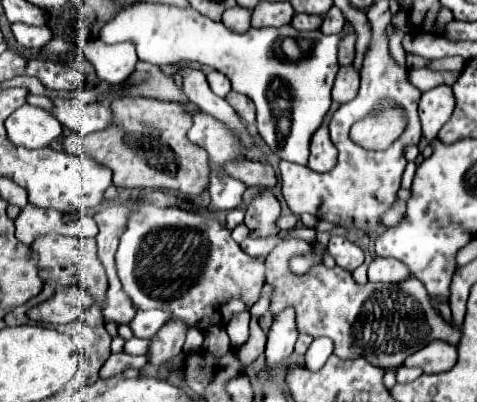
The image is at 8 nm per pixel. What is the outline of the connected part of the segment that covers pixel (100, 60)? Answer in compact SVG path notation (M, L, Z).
M88 41L84 47L86 59L94 65L98 79L108 85L122 83L124 79L134 73L134 67L138 63L136 49L132 43L118 43L118 45L108 45L104 41Z

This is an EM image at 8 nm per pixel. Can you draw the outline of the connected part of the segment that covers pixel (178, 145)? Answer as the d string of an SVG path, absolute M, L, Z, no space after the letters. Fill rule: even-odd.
M116 97L112 101L116 125L104 133L80 137L72 133L64 139L68 153L84 153L106 165L114 173L114 185L124 189L170 189L182 195L200 195L210 183L210 157L194 145L186 133L192 127L192 115L178 101L150 97Z

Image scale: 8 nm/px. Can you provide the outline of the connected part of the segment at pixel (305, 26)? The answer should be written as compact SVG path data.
M298 13L298 15L294 15L294 19L292 19L290 25L292 25L294 29L298 29L298 31L314 31L314 29L320 27L320 21L322 21L320 15Z

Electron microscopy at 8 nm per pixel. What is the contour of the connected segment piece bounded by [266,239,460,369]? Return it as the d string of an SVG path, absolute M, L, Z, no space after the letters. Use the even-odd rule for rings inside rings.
M290 239L276 247L266 257L266 283L272 285L270 311L278 315L286 307L296 311L298 331L310 337L330 337L334 341L334 355L340 359L366 357L372 365L382 369L396 369L404 359L416 353L420 347L434 339L458 345L460 333L452 329L440 313L430 305L428 291L412 277L400 285L366 283L360 285L352 279L352 273L342 267L328 269L326 265L314 265L308 273L296 275L290 271L290 259L296 255L308 255L312 247L304 241ZM400 309L402 309L402 341L400 341Z

